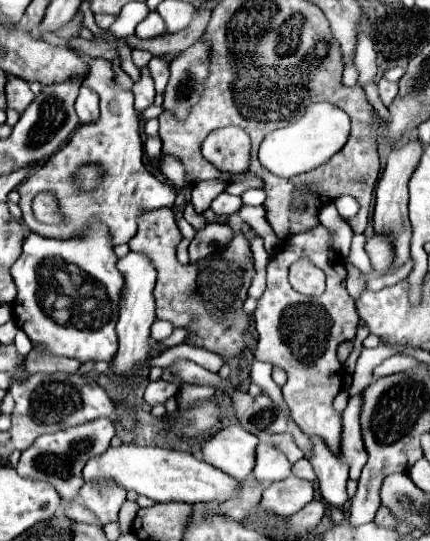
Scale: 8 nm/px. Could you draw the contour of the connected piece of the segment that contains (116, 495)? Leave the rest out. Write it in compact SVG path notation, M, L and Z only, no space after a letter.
M83 485L79 489L79 501L91 513L95 513L101 525L107 525L111 521L117 521L117 513L125 503L125 491L119 487L99 489L97 485Z

